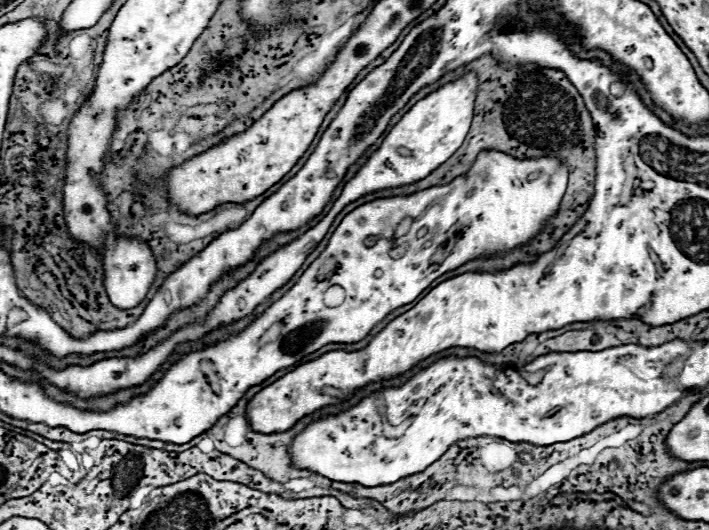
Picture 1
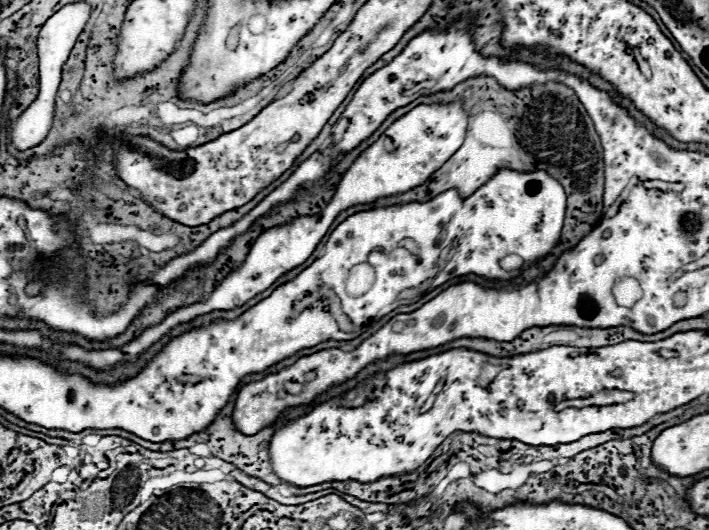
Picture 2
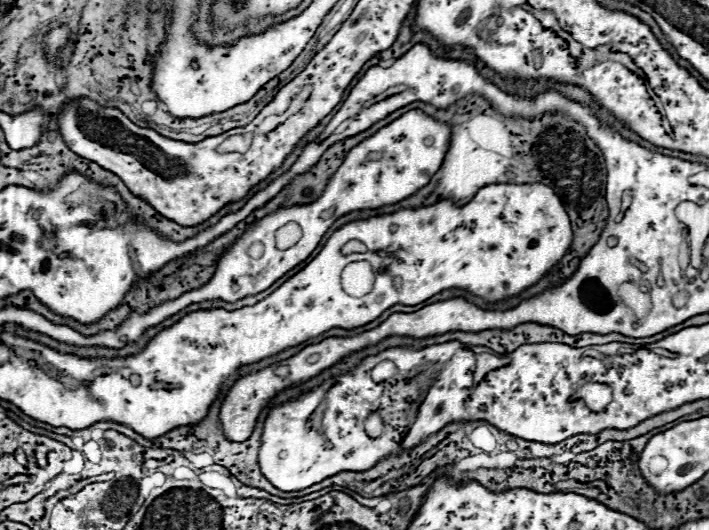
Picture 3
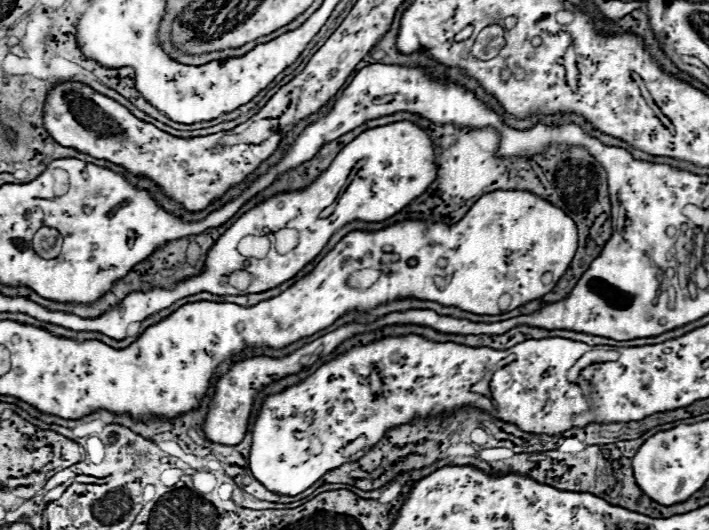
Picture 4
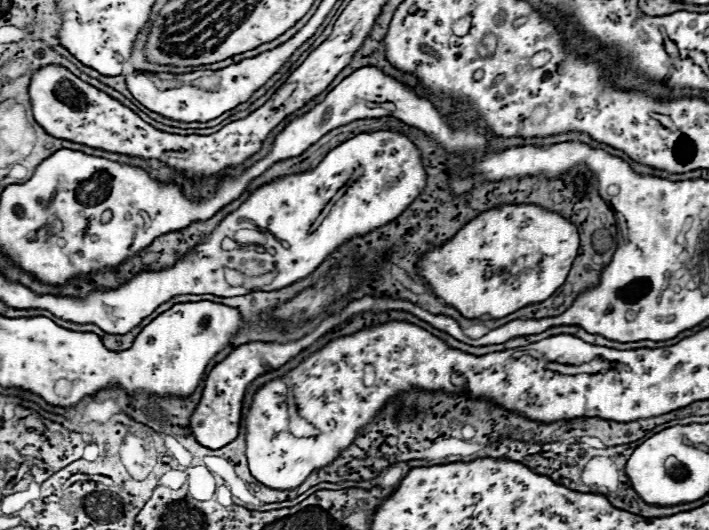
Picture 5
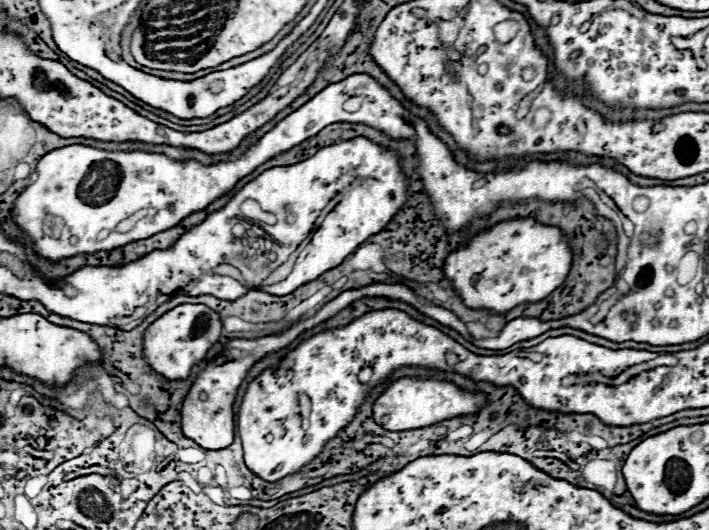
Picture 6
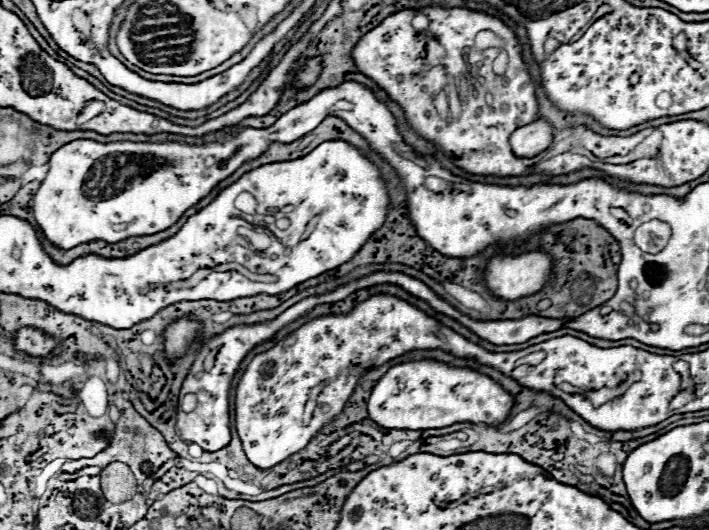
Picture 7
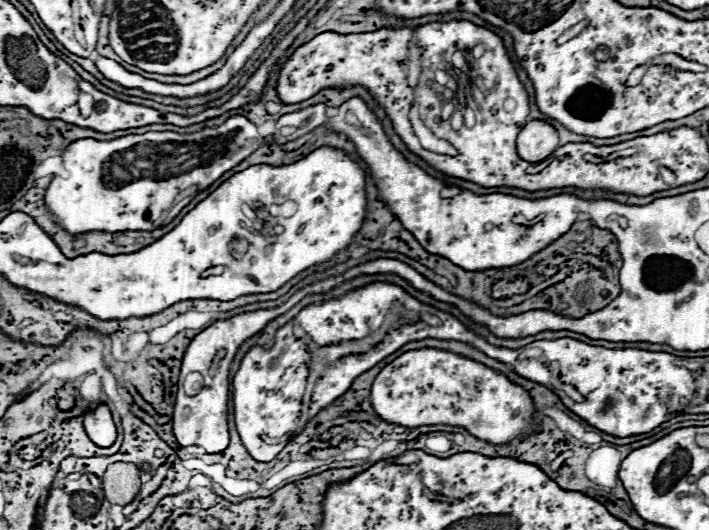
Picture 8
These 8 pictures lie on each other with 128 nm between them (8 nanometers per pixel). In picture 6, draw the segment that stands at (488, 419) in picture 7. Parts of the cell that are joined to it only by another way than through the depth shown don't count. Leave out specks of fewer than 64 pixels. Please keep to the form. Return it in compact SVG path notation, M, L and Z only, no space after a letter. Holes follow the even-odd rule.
M400 378L392 382L376 400L374 404L374 420L392 432L400 430L416 430L430 426L434 422L442 422L456 416L466 416L478 412L486 402L486 396L480 392L462 392L458 386L444 382L444 380L414 380L414 378Z

